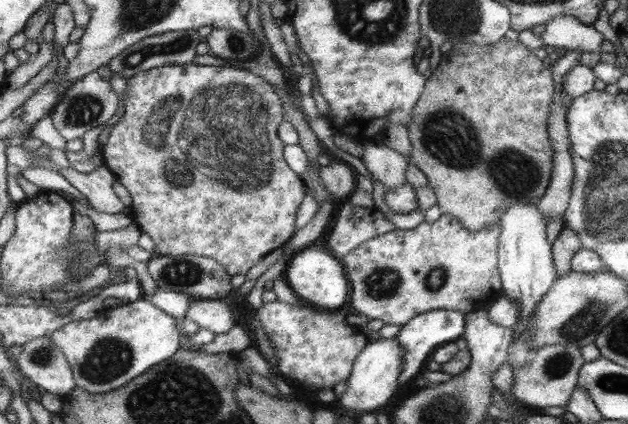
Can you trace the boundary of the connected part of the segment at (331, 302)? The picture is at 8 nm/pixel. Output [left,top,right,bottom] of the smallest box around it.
[282,245,348,312]

